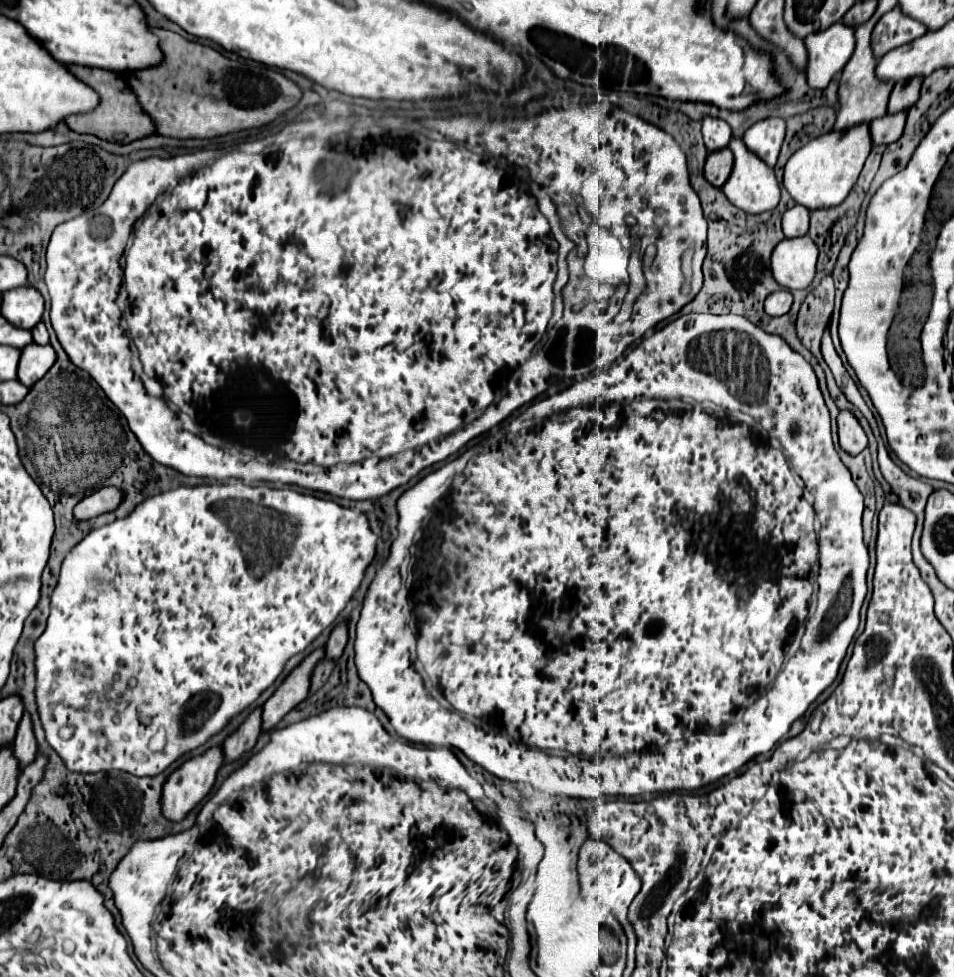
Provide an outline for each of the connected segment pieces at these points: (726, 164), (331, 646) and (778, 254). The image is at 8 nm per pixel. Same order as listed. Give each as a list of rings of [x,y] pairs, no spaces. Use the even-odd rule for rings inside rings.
[[[728,147],[708,153],[706,165],[704,165],[704,177],[714,187],[722,187],[730,175],[730,171],[732,171],[732,151]]]
[[[340,623],[334,627],[334,631],[326,643],[326,659],[330,659],[330,661],[340,659],[344,647],[346,647],[346,641],[348,641],[348,629],[346,629],[346,623]]]
[[[808,235],[782,239],[770,255],[770,271],[788,291],[808,289],[816,275],[816,259],[818,247]]]

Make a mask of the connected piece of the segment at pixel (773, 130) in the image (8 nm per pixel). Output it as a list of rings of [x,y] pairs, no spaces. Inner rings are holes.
[[[768,117],[758,123],[754,123],[746,133],[744,133],[744,143],[748,145],[750,151],[754,151],[760,159],[764,159],[770,167],[776,165],[780,145],[784,141],[786,133],[786,123],[780,117]]]

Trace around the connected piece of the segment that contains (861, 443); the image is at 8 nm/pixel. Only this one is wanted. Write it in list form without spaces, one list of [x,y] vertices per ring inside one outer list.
[[[840,411],[838,415],[838,437],[840,437],[840,447],[848,455],[858,455],[868,445],[864,429],[850,411]]]

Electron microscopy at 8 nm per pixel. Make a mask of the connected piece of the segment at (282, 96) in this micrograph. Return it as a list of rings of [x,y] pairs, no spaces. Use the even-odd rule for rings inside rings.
[[[150,27],[158,37],[164,59],[140,71],[122,73],[150,115],[158,135],[178,139],[210,139],[242,129],[252,129],[274,121],[280,113],[294,107],[302,97],[296,83],[274,69],[240,59],[228,59],[212,47],[184,39],[178,33]]]

